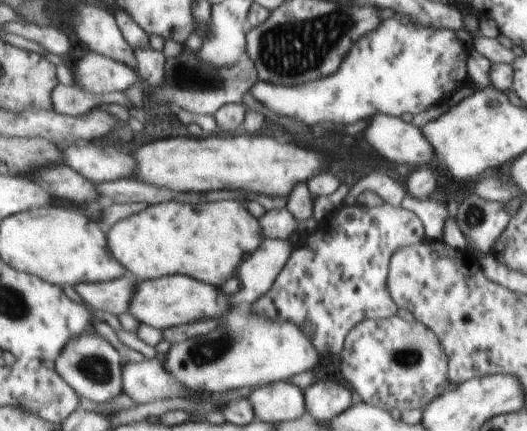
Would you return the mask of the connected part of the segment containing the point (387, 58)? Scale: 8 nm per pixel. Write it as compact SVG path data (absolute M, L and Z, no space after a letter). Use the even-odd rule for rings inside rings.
M388 17L374 32L369 32L360 40L356 40L347 55L348 57L341 62L338 75L290 88L257 80L248 91L274 114L295 118L306 126L313 126L322 121L350 125L358 120L370 118L374 113L384 113L384 116L394 115L394 117L402 113L418 115L427 111L430 105L436 105L438 101L442 103L444 83L446 83L446 95L450 95L454 89L460 87L460 69L462 69L462 79L466 79L466 51L460 39L456 37L455 31L410 22L404 25L394 17Z

